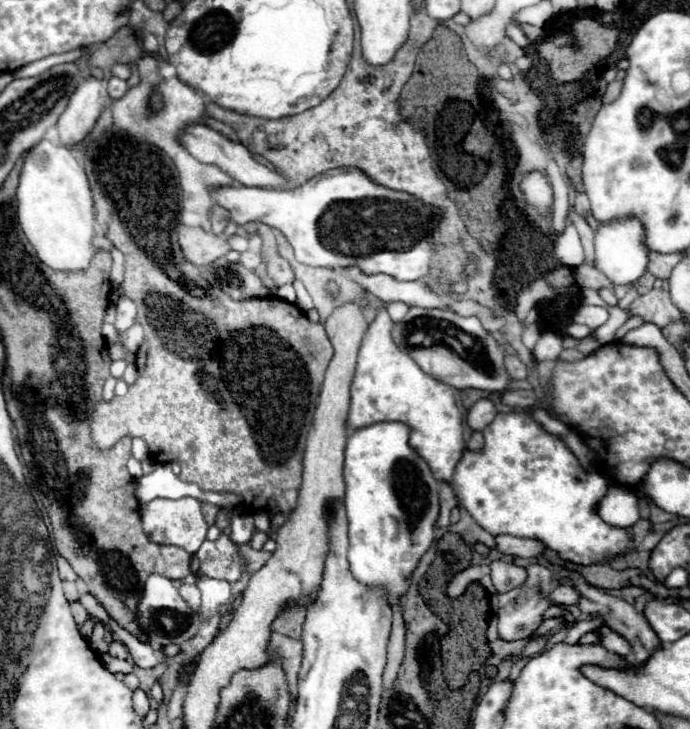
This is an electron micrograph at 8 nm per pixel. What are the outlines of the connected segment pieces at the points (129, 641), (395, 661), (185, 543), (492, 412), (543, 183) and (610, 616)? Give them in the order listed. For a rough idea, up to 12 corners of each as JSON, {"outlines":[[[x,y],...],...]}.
{"outlines":[[[110,621],[106,629],[124,643],[138,667],[162,663],[158,651],[140,643],[134,635]],[[394,605],[384,687],[396,681],[404,657],[404,617]],[[194,497],[142,505],[152,543],[194,555],[210,527]],[[480,399],[468,411],[468,425],[482,431],[496,417],[496,405]],[[544,173],[524,175],[526,201],[542,215],[550,211],[554,191]],[[584,581],[578,607],[602,617],[642,663],[662,641],[624,599]]]}

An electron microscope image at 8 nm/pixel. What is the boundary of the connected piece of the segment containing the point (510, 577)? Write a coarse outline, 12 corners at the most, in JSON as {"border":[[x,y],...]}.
{"border":[[504,561],[490,563],[498,593],[506,593],[526,579],[526,569]]}

